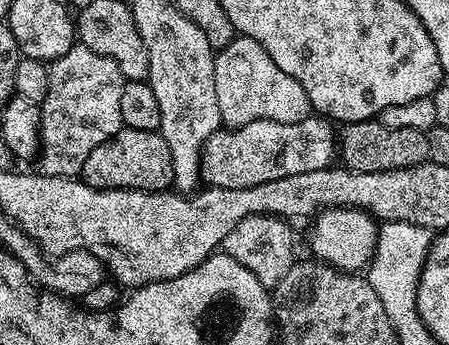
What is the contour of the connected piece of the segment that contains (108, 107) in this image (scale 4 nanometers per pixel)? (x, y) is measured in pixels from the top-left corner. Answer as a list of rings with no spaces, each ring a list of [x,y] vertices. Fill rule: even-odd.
[[[73,44],[67,52],[48,66],[48,87],[40,108],[40,140],[42,149],[38,154],[39,169],[52,178],[74,178],[83,171],[86,156],[122,129],[122,88],[125,79],[118,72],[114,60],[90,52],[90,48]]]

